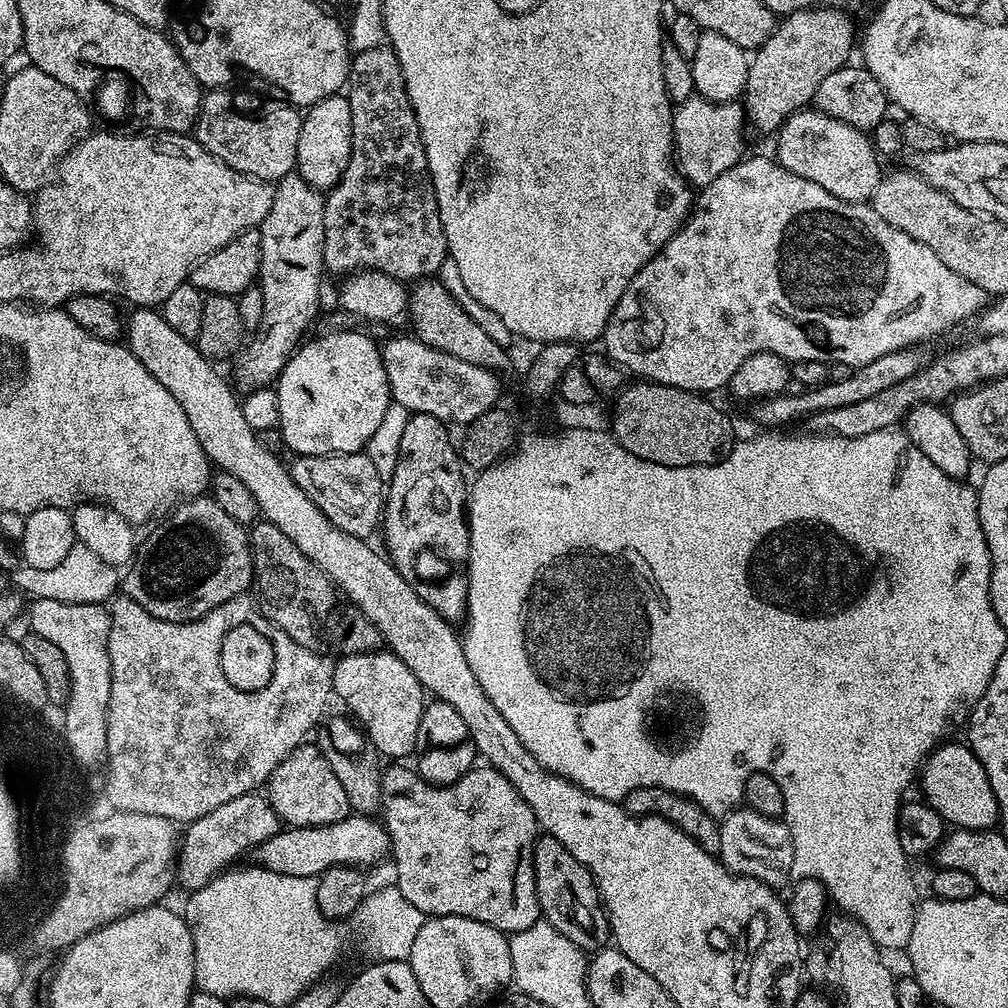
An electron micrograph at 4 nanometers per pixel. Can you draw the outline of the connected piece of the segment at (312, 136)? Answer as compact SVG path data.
M347 95L327 96L311 105L302 116L302 134L298 134L295 172L310 186L331 190L342 178L352 153L352 119Z

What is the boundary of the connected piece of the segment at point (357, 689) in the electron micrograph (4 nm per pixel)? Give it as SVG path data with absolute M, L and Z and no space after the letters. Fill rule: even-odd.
M387 650L340 656L337 661L332 669L332 691L352 711L351 719L363 728L381 757L408 756L414 752L426 693L418 678L410 674L410 666Z

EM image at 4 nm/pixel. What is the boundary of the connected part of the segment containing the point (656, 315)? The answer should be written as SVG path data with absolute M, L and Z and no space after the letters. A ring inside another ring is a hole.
M750 156L742 158L730 170L718 174L714 182L699 189L684 227L665 242L664 247L642 266L642 270L638 270L636 277L626 286L618 306L604 327L602 337L603 355L623 368L625 373L632 375L633 372L636 375L633 377L671 388L681 388L687 392L713 394L719 388L727 389L732 383L734 370L738 370L746 358L759 352L778 354L789 362L809 360L827 365L846 363L853 369L866 366L866 362L874 362L874 358L882 358L882 354L923 345L923 340L950 331L955 324L970 319L972 315L973 319L989 303L990 293L982 290L982 286L974 286L974 282L962 278L962 274L954 274L954 270L950 270L950 266L946 266L946 262L942 262L942 258L938 258L930 246L890 226L886 218L872 209L871 203L851 204L842 198L834 198L834 194L830 194L830 190L822 190L818 182L810 182L810 178L802 178L786 170L775 159Z

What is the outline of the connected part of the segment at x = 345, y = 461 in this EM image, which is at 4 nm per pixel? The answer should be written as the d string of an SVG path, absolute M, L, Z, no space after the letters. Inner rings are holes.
M363 451L335 452L332 456L296 456L293 461L290 464L290 471L294 482L310 497L314 506L318 506L318 510L322 510L322 514L326 514L326 518L334 522L334 526L338 526L346 534L361 538L371 537L371 532L381 527L386 482L378 474L374 462L370 462L370 458Z

